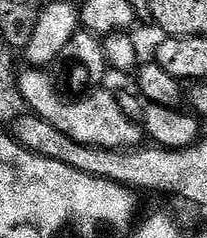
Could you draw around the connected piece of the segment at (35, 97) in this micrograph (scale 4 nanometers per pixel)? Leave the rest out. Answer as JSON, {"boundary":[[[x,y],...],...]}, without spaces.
{"boundary":[[[35,65],[28,66],[26,69],[28,71],[18,72],[19,97],[25,99],[28,108],[34,114],[49,121],[49,125],[57,125],[57,129],[73,137],[73,141],[90,147],[104,147],[110,151],[134,149],[144,142],[145,132],[142,126],[129,121],[129,118],[121,113],[121,106],[118,105],[116,96],[111,91],[109,93],[101,91],[105,89],[95,89],[82,97],[66,99],[55,88],[54,81],[43,72],[46,70]]]}

